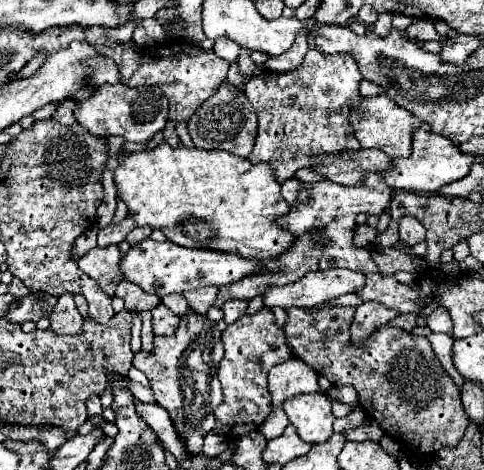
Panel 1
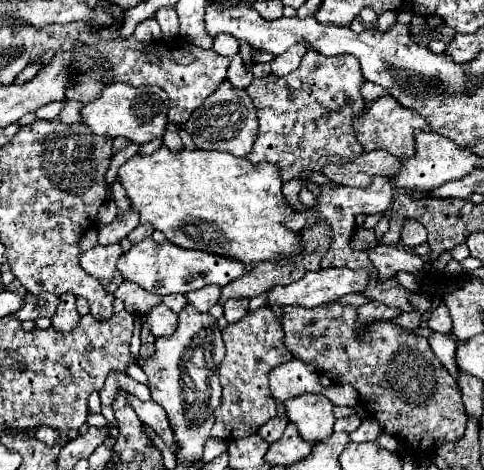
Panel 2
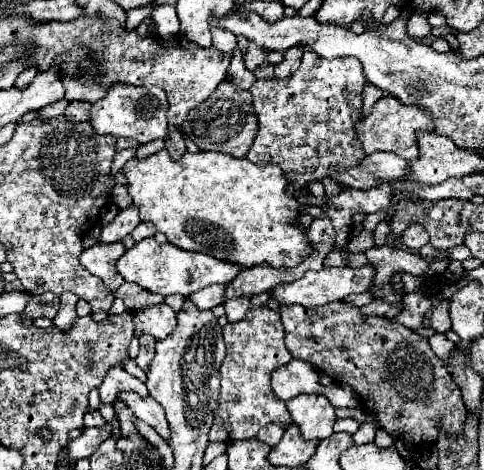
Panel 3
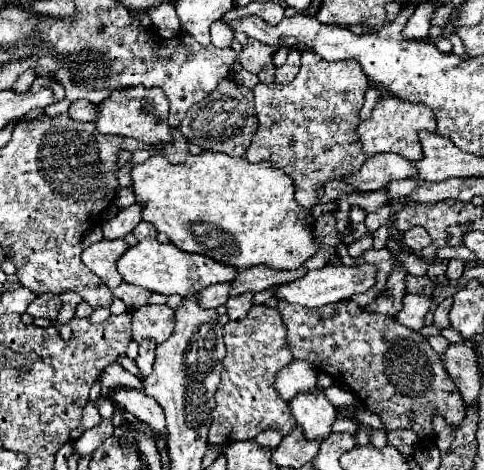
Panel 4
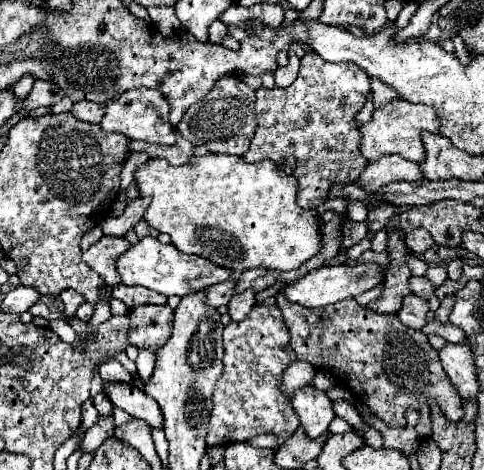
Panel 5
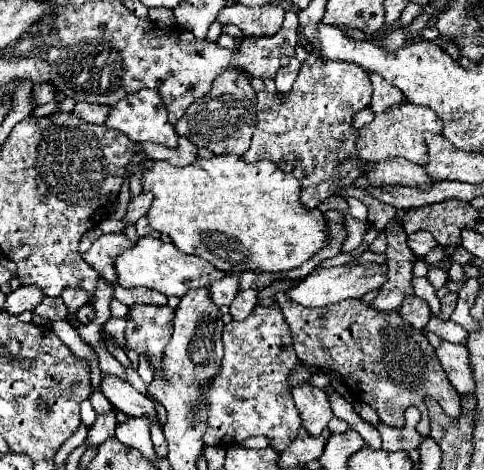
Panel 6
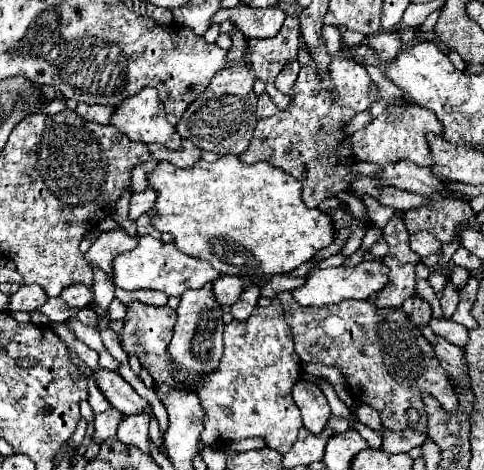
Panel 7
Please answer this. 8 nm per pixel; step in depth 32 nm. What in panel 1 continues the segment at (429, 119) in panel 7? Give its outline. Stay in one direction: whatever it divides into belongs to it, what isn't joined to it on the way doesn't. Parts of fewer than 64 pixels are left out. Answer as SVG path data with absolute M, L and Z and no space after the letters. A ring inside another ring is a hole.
M386 94L362 96L360 104L350 112L350 124L354 126L354 134L362 148L378 148L386 152L390 158L410 154L410 142L412 142L414 128L428 130L428 124L424 120L420 120L412 112L394 104Z

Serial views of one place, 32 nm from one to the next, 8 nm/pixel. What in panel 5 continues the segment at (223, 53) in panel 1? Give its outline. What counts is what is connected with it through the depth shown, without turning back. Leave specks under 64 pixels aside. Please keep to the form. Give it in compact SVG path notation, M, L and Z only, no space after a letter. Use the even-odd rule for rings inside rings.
M214 20L214 22L210 24L210 42L212 42L212 44L218 44L218 46L220 46L228 36L230 36L230 34L228 34L228 26L226 26L224 22Z

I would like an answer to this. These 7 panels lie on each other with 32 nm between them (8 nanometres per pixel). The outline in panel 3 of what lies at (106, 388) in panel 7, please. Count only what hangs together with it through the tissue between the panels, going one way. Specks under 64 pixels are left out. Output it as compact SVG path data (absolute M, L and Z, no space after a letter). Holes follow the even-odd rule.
M120 392L118 398L124 400L132 408L132 412L136 414L138 420L150 424L166 442L170 442L170 428L168 428L166 416L164 416L164 408L160 408L160 404L156 404L156 400L140 398L134 392Z

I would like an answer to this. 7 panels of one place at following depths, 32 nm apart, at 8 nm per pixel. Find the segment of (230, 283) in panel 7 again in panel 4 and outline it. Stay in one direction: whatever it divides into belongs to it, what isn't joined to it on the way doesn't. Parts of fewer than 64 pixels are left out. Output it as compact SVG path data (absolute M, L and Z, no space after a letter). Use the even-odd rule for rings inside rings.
M212 284L196 294L200 308L216 308L228 300L228 284Z

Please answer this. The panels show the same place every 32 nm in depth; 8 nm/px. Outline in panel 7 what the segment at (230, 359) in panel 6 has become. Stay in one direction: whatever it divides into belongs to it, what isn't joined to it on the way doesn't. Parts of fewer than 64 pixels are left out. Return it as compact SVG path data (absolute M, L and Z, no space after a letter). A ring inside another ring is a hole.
M274 298L268 308L256 306L244 322L234 320L224 328L224 353L216 372L196 378L194 390L206 408L202 444L226 446L252 436L262 436L270 448L284 454L294 444L302 426L300 410L290 392L300 372L300 358L294 352L292 332L284 320L280 302Z

